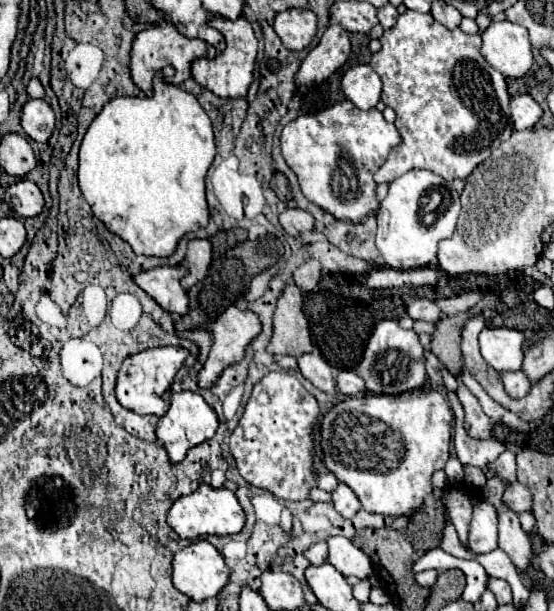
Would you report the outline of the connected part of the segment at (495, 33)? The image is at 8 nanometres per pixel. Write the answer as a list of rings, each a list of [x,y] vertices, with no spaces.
[[[499,21],[491,23],[491,27],[481,37],[483,57],[505,77],[519,79],[531,69],[533,53],[525,27],[509,21]]]

